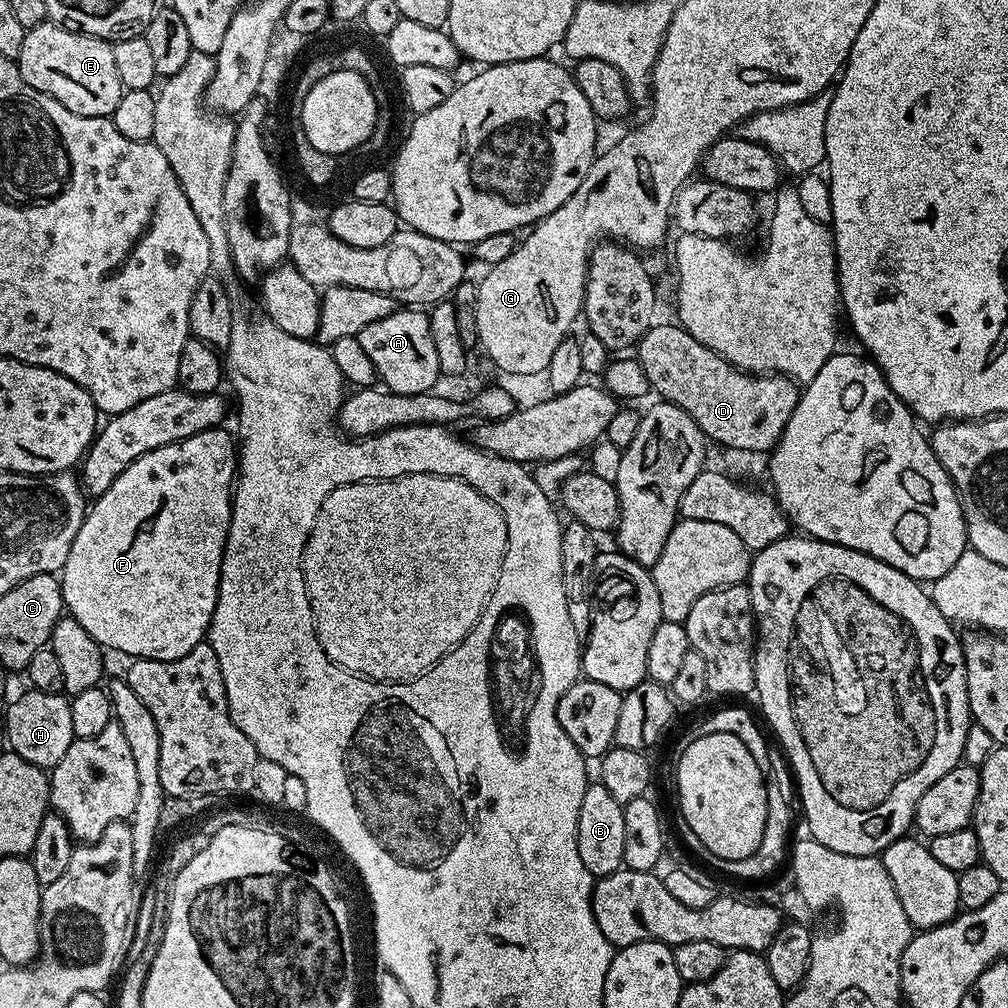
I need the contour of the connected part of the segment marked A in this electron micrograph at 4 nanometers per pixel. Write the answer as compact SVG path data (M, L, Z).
M397 310L390 314L390 318L382 318L382 322L370 322L370 326L360 332L359 339L362 350L366 350L370 362L374 362L376 375L387 391L422 394L437 387L436 380L441 379L438 350L434 350L427 311L405 314L403 310Z

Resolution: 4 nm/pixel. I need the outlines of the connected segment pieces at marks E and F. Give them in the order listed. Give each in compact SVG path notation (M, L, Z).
M44 22L33 23L33 28L29 27L24 34L18 57L22 78L34 90L42 90L42 94L62 102L66 110L74 110L74 114L111 117L126 91L118 55L112 49L115 47L107 40L87 36L60 22L40 23Z
M217 426L194 434L185 440L170 442L166 446L158 446L158 450L150 450L150 454L142 454L118 478L114 478L114 486L106 490L106 494L95 497L94 503L89 507L82 526L78 530L78 538L70 546L70 554L66 558L64 567L59 573L60 589L64 595L64 607L67 615L73 616L105 650L113 648L121 652L127 658L139 658L142 660L177 660L198 645L205 643L208 627L212 624L214 606L218 598L218 586L220 585L220 571L222 570L222 558L224 547L228 537L228 527L232 517L232 493L234 481L238 475L238 444L228 432L223 432L223 427Z

